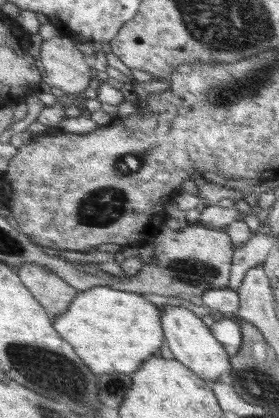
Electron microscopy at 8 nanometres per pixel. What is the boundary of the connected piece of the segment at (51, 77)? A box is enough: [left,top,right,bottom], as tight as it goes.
[41,35,92,94]

